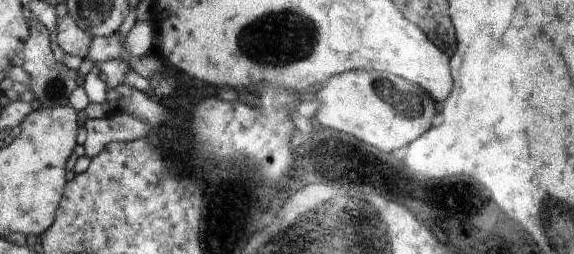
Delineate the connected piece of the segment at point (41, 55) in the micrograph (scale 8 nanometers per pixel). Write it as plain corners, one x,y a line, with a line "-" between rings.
32,16
30,27
33,27
32,36
28,39
28,44
25,47
24,62
21,66
30,76
26,87
34,93
35,100
39,101
40,108
45,109
67,105
71,93
77,87
79,71
68,69
63,62
55,60
50,47
50,35
41,21
37,21

